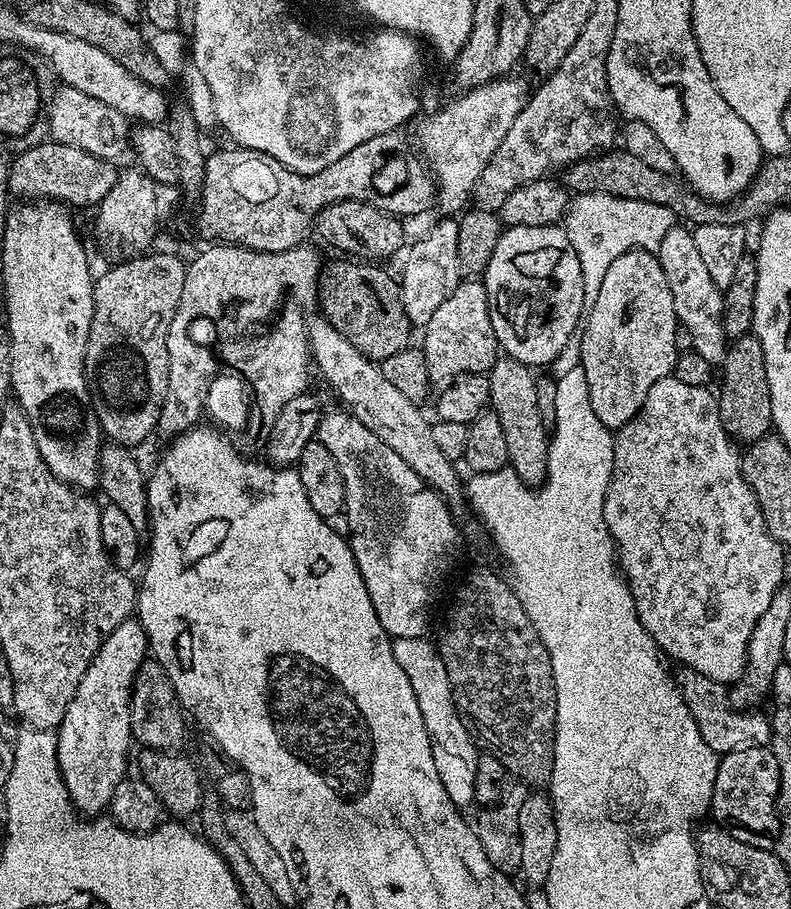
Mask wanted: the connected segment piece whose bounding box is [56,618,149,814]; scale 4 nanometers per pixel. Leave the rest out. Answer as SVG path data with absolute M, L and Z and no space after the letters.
M129 618L122 621L114 631L102 642L98 654L86 666L86 674L82 682L78 682L78 690L74 690L74 698L70 706L66 706L66 714L62 718L56 732L58 742L58 766L64 779L68 796L76 811L81 814L100 814L112 803L112 795L117 786L129 775L130 756L128 751L134 748L132 727L130 726L130 702L132 701L132 679L138 674L142 662L149 651L148 639L139 619Z

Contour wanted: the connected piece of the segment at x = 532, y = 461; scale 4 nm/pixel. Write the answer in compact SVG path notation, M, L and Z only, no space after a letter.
M507 354L497 355L486 373L490 382L490 408L495 412L506 433L508 464L523 484L539 486L548 476L549 429L544 427L542 414L538 414L537 391L533 369Z

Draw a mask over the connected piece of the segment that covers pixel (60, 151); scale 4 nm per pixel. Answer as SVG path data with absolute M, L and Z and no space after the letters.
M47 143L34 145L33 148L26 149L16 161L11 161L8 191L13 197L20 196L16 198L28 202L63 202L73 209L91 209L98 206L102 198L110 194L110 190L114 190L118 168L113 161L88 154L86 150L78 150L78 146Z

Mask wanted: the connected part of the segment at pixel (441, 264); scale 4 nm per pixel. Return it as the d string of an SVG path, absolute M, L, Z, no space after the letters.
M440 218L440 221L412 249L410 248L407 249L408 257L404 260L404 273L399 273L398 276L400 297L408 321L413 326L423 326L430 322L430 318L434 318L438 306L442 306L442 302L446 302L446 298L450 298L450 294L454 294L454 290L462 279L458 266L458 219Z

